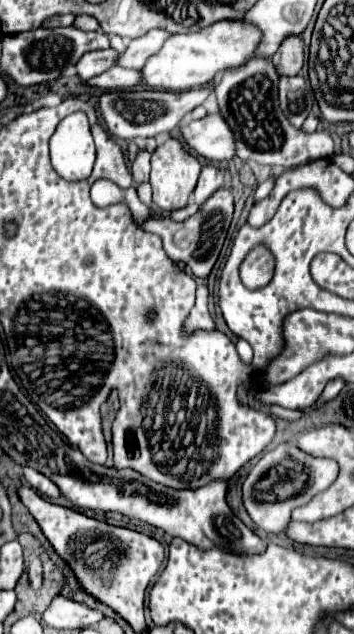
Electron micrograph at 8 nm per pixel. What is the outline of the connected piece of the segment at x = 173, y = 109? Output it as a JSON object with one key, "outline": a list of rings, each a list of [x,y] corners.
{"outline":[[[197,87],[197,89],[181,91],[181,93],[173,93],[173,91],[125,91],[125,93],[111,91],[99,99],[99,109],[105,119],[107,131],[113,137],[119,137],[119,139],[155,137],[159,133],[173,131],[187,113],[191,113],[195,107],[199,107],[207,99],[209,93],[211,93],[211,87]]]}

